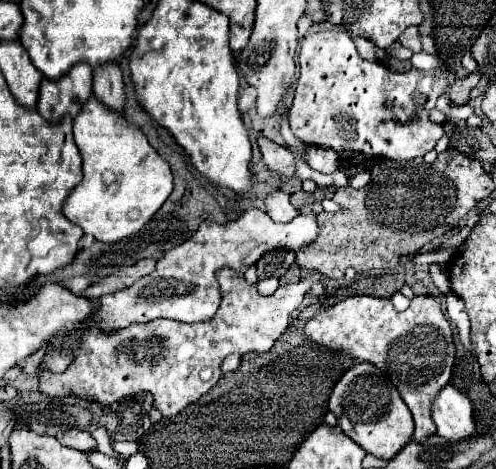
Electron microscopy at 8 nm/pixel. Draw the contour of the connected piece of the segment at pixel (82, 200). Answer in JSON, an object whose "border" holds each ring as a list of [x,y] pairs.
{"border":[[[95,95],[73,119],[73,137],[83,157],[83,179],[67,195],[63,215],[103,243],[115,243],[137,233],[171,195],[169,163],[157,155],[135,123],[125,119],[123,113],[105,109]]]}

